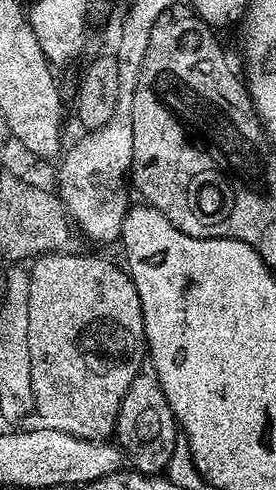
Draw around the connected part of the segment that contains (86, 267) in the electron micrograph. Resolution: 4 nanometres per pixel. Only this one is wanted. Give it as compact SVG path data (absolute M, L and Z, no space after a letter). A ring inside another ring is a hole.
M66 250L47 252L45 256L33 257L28 268L30 277L28 286L28 354L30 355L32 390L34 391L33 411L38 412L39 418L42 419L39 421L47 428L60 430L64 434L72 434L76 438L102 442L114 436L114 427L118 424L120 402L124 402L124 394L128 394L128 386L132 386L132 378L136 378L136 374L143 371L144 368L144 357L147 355L148 349L146 347L146 331L142 321L140 294L133 282L130 281L129 275L124 274L121 267L118 269L116 265L109 264L108 261L101 260L98 256L69 255L72 254Z

